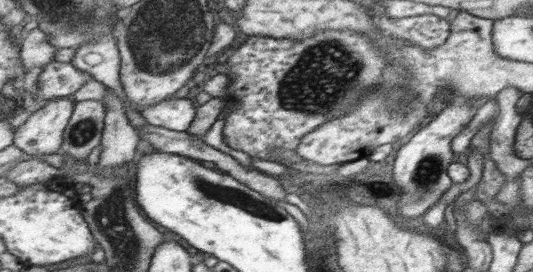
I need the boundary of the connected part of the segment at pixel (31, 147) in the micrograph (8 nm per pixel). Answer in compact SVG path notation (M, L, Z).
M67 98L55 99L33 113L30 119L16 130L16 145L33 156L59 154L64 148L66 131L73 119L76 103Z

